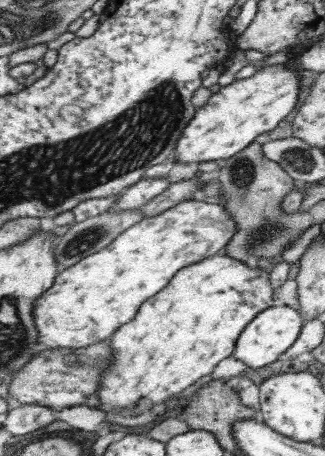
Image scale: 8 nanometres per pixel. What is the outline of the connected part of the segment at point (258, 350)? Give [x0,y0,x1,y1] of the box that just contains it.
[233,306,304,367]

